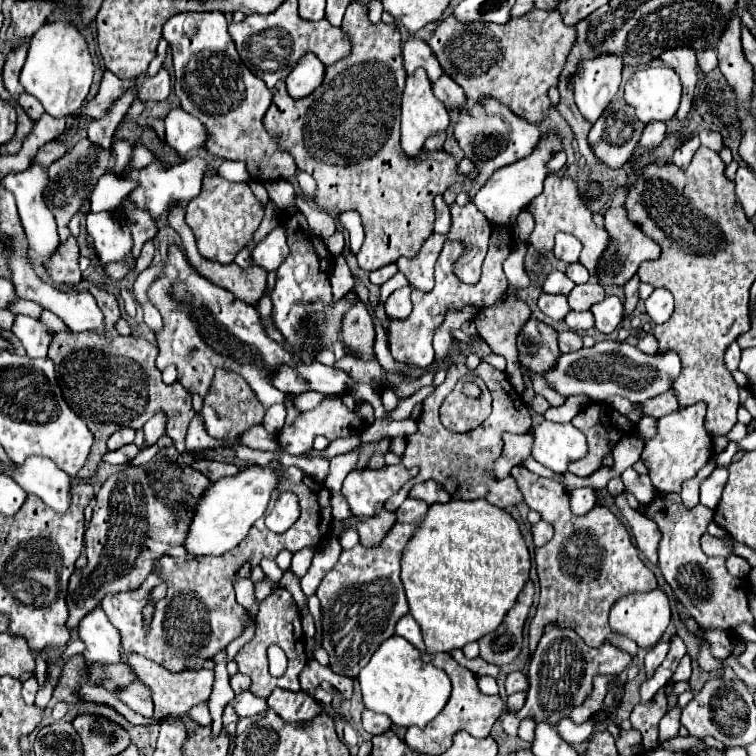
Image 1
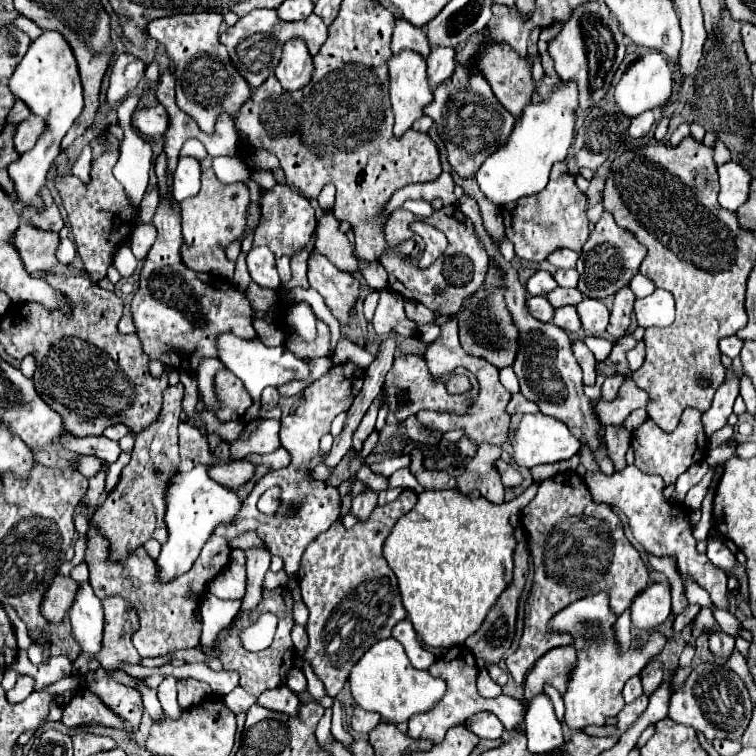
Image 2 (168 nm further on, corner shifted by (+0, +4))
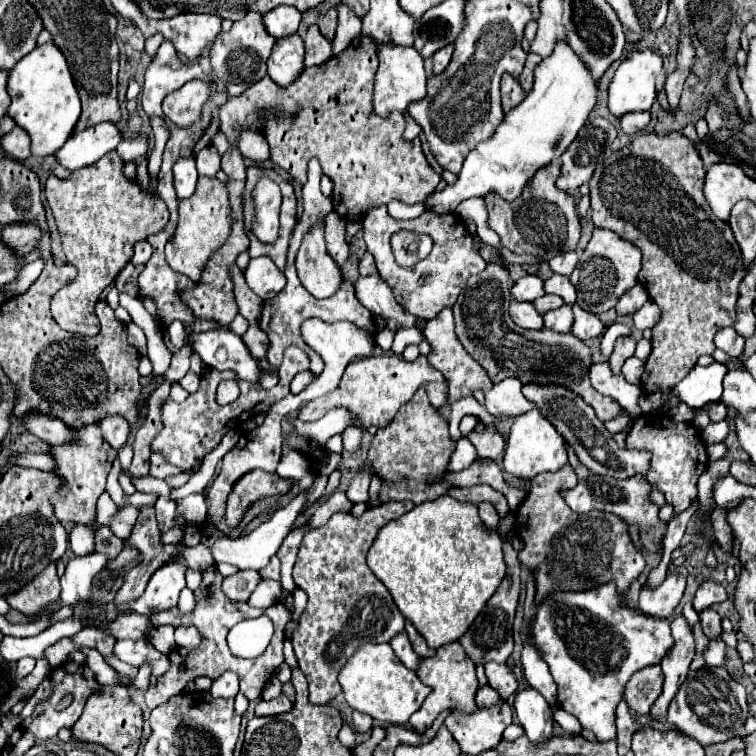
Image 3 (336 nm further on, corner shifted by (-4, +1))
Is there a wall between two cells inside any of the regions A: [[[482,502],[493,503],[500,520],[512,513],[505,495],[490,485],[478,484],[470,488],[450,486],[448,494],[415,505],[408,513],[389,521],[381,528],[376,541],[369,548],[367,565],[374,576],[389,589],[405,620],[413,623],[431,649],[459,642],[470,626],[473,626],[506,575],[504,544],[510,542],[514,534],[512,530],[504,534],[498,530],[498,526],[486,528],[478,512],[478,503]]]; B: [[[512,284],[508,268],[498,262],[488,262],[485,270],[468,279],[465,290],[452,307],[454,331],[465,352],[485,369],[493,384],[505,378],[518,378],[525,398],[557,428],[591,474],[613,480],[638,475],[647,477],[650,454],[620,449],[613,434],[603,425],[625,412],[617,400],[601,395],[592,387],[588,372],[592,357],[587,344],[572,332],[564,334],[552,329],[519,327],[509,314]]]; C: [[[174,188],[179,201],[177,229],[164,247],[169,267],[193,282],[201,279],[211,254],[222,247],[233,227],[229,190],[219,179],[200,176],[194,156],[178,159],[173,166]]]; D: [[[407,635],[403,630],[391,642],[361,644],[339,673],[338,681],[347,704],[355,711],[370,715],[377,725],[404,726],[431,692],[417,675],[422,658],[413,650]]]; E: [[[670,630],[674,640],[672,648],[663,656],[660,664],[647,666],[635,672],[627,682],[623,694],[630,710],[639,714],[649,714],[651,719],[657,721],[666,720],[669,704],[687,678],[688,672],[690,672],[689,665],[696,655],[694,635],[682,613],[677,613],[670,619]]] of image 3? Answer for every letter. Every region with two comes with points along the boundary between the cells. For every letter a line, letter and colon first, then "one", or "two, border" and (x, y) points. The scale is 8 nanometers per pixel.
A: two, border (448, 494), (461, 501), (470, 501), (477, 505)
B: two, border (522, 384), (557, 383), (570, 388), (593, 409), (600, 420), (604, 421)
C: two, border (199, 175), (195, 191), (190, 196), (179, 199)
D: two, border (390, 642), (389, 644), (395, 656), (403, 664), (415, 670)
E: two, border (660, 664), (663, 676), (661, 692), (652, 703), (649, 713)

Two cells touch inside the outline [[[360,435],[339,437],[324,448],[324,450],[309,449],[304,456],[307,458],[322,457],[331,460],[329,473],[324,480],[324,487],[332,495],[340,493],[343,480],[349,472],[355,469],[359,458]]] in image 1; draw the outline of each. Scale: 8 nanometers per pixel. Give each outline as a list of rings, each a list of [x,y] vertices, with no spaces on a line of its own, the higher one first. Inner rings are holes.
[[[353,435],[348,437],[339,437],[335,440],[330,441],[330,443],[324,448],[324,450],[314,450],[309,449],[304,456],[307,458],[322,457],[327,460],[331,460],[335,456],[344,453],[346,451],[351,451],[354,447],[359,447],[361,443],[360,435]]]
[[[354,447],[351,451],[341,453],[334,458],[331,458],[329,473],[324,480],[324,487],[332,495],[340,493],[343,480],[349,472],[355,469],[357,459],[359,458],[359,447]]]

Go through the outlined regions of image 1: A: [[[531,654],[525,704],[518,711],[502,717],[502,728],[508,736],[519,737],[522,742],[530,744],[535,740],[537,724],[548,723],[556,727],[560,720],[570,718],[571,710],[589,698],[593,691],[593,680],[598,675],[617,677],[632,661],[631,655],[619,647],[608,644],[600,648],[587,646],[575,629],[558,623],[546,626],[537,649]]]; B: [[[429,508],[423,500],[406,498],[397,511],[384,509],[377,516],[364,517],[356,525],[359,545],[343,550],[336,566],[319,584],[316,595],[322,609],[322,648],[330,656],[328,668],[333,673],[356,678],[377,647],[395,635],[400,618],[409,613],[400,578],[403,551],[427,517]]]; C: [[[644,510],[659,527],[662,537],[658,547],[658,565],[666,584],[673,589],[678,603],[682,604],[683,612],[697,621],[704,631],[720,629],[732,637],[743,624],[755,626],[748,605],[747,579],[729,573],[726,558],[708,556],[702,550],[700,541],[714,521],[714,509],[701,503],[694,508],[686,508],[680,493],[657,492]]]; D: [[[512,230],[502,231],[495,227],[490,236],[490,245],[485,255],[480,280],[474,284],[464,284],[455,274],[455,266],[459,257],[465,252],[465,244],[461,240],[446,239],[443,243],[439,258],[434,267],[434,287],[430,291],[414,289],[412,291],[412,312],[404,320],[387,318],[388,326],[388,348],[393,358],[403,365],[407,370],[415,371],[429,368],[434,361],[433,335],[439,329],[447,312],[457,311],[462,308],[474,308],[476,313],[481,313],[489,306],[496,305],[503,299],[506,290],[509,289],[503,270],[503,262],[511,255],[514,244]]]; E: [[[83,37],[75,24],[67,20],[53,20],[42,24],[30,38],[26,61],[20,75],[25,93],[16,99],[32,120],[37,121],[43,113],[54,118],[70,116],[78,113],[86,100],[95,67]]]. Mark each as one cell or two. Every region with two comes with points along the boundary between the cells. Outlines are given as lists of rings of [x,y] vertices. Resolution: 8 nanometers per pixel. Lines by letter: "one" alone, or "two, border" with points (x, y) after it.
A: two, border (537, 723), (532, 718), (526, 717), (516, 730), (517, 736)
B: two, border (396, 511), (395, 523), (377, 545), (369, 547), (359, 543)
C: one
D: one
E: two, border (25, 93), (32, 94), (40, 102), (45, 112)

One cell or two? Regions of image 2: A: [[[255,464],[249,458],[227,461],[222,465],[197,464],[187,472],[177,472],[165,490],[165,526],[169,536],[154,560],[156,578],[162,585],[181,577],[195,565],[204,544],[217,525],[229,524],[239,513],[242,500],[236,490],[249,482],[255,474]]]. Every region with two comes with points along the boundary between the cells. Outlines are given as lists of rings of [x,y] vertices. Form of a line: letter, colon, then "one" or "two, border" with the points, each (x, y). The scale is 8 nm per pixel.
A: two, border (210, 465), (207, 471), (208, 475), (214, 481), (220, 482), (235, 491)

